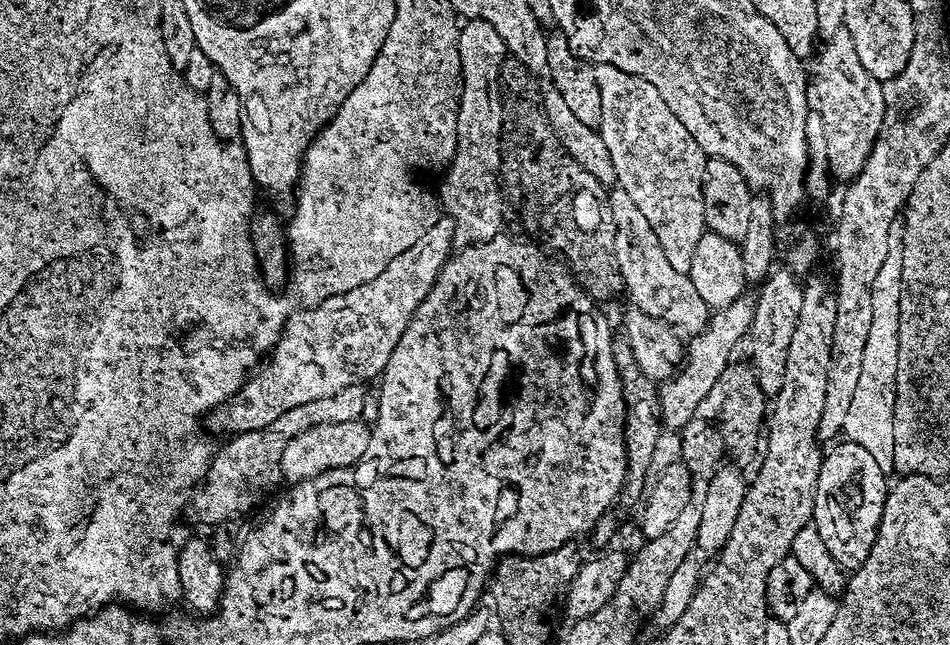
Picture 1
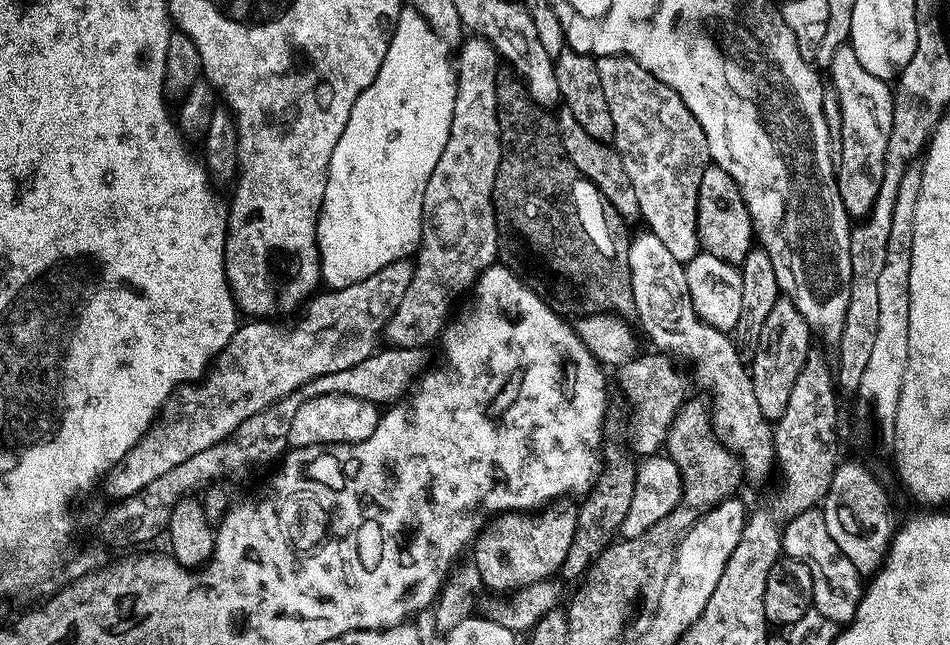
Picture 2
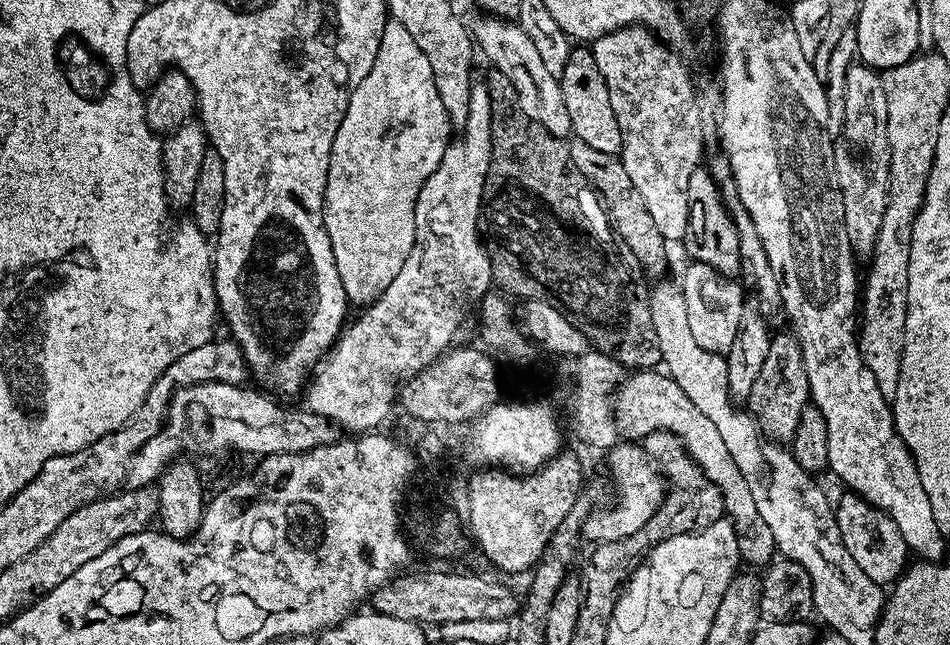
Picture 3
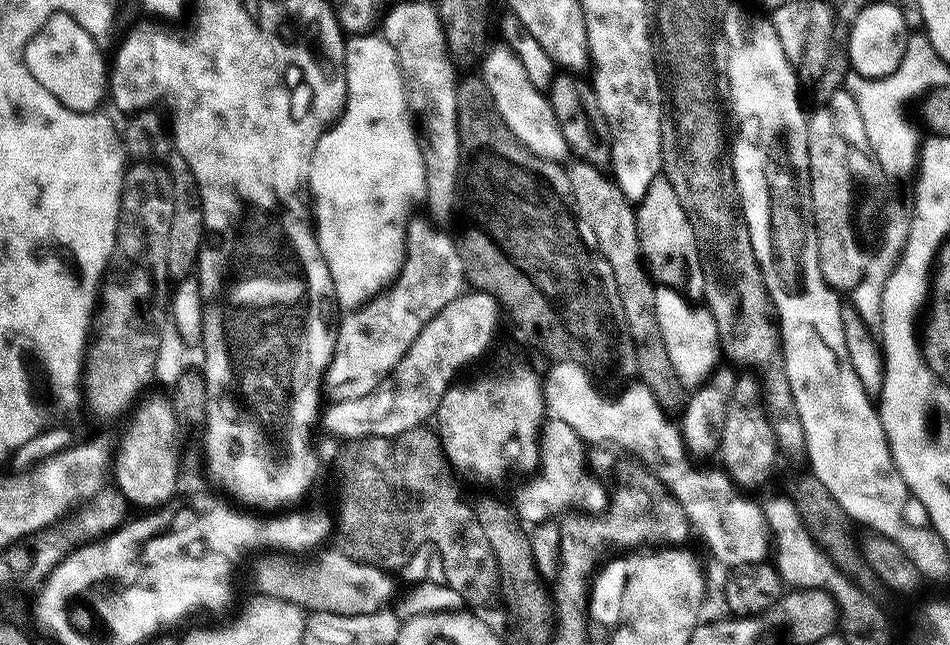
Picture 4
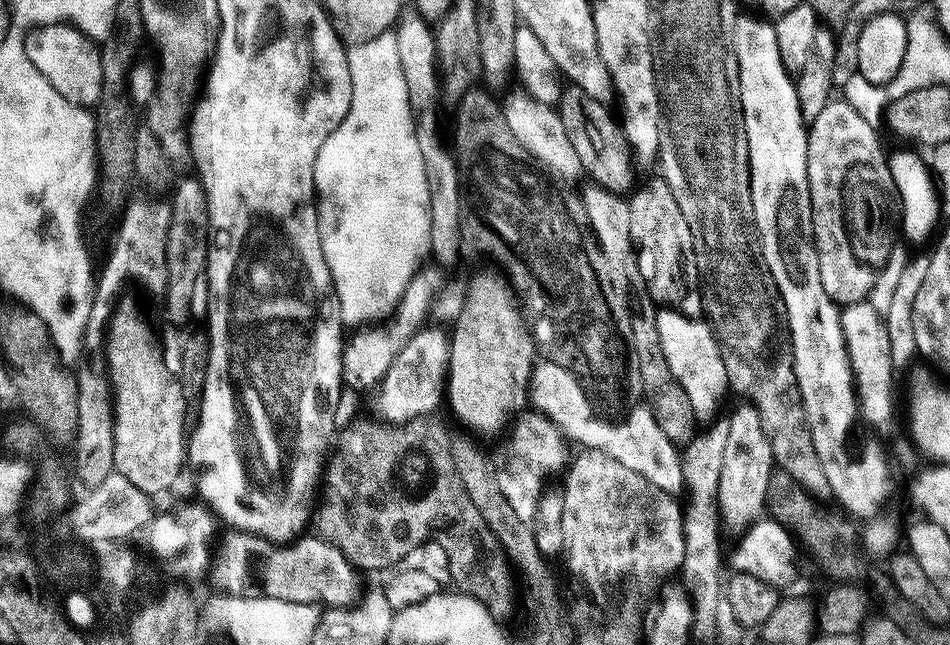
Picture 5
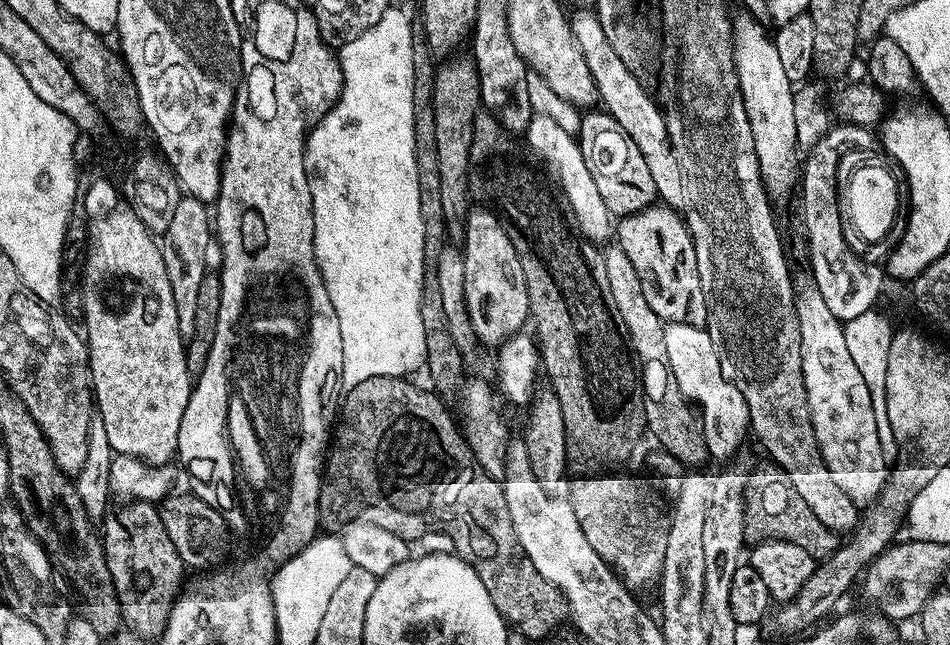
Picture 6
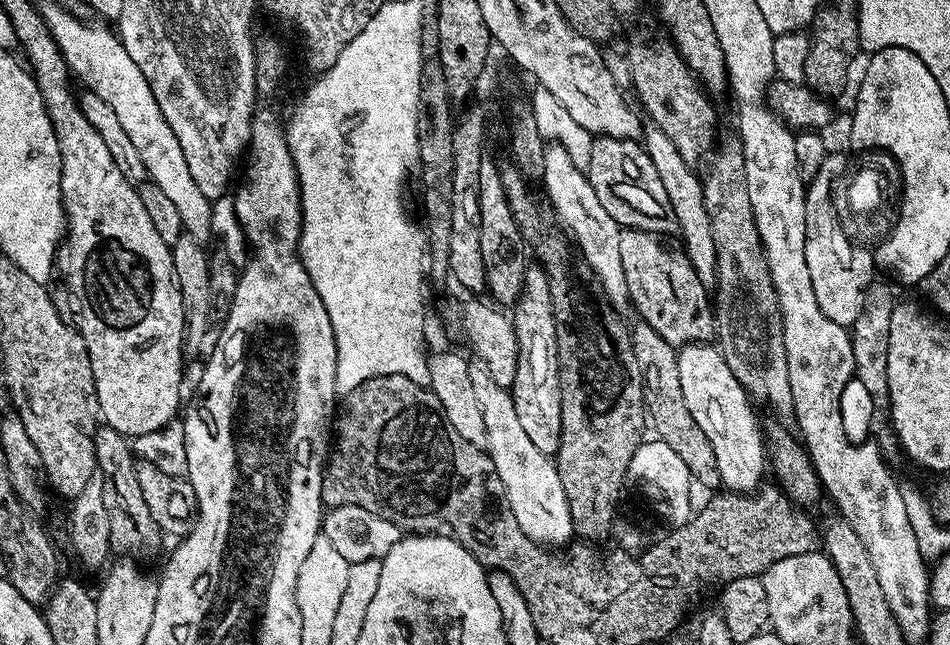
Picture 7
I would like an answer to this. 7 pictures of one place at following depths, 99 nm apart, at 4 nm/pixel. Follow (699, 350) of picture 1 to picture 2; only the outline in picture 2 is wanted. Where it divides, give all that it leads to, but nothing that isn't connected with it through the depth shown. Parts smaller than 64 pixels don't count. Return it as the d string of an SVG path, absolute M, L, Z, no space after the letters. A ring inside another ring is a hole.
M649 352L635 356L622 367L622 387L625 399L635 412L630 416L631 449L640 456L655 455L667 441L668 428L687 399L686 380L676 368L677 364L667 353ZM660 447L660 448L659 448Z

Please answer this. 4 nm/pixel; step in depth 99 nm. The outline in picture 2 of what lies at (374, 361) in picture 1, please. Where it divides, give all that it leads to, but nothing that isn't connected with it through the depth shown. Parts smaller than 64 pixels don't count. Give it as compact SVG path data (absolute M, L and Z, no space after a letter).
M407 259L396 260L350 286L321 291L303 305L304 317L297 324L284 324L288 322L273 322L259 318L244 322L248 324L241 323L236 329L234 338L216 357L214 369L207 378L203 382L181 387L179 391L169 396L159 416L148 429L152 436L145 432L148 440L156 440L156 448L160 448L160 456L152 456L152 452L148 452L148 440L144 437L141 438L144 444L139 441L134 446L136 452L131 449L124 455L124 459L120 461L120 472L116 470L116 476L120 476L120 492L136 495L148 483L172 470L176 462L184 462L191 453L203 447L222 443L229 438L230 433L239 430L246 418L253 418L271 404L292 393L297 393L304 383L326 374L349 370L370 358L377 351L376 343L379 342L380 336L382 340L382 333L387 329L388 321L398 307L402 294L406 294L406 286L410 286L412 269L413 265Z

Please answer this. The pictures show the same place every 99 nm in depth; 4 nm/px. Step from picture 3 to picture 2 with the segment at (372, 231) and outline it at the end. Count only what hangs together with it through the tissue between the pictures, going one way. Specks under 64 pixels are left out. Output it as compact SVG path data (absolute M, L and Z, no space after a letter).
M409 7L401 11L400 17L396 20L396 26L392 29L392 39L388 42L386 50L387 60L382 62L380 74L370 82L366 91L361 92L356 99L356 106L350 110L348 124L342 130L340 140L344 143L344 152L352 152L352 192L344 192L344 184L335 184L336 176L329 171L328 186L324 189L324 200L318 209L318 219L316 221L316 244L320 247L320 279L329 289L335 290L345 288L378 270L382 266L392 264L396 260L405 259L404 252L413 251L412 244L419 245L420 239L420 221L422 219L422 197L414 190L426 190L426 182L436 165L436 157L442 154L444 141L450 134L450 122L454 114L454 98L456 97L456 73L454 71L453 61L448 60L449 45L441 40L439 34L428 25L426 18L418 10Z

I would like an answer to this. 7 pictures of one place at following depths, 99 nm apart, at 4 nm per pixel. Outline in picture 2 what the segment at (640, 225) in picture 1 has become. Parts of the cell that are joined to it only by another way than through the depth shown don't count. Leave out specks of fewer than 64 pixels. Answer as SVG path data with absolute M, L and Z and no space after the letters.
M641 230L629 242L626 263L632 274L636 303L634 316L640 319L639 331L652 339L653 349L667 353L672 358L681 356L692 363L697 382L712 395L710 415L716 437L740 457L745 477L751 481L764 480L771 472L773 475L776 468L772 437L774 428L758 406L749 365L740 361L742 352L731 335L710 326L694 310L690 286L686 286L684 264L674 258L670 250L666 250L666 245L654 233L647 230Z

